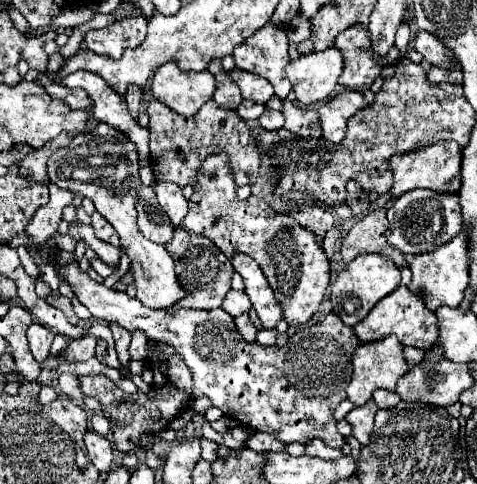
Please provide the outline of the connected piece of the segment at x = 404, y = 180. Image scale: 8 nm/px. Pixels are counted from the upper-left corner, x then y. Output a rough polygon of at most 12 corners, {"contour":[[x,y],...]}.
{"contour":[[451,141],[391,157],[391,197],[423,187],[457,193],[461,147]]}

